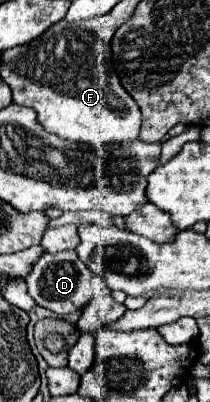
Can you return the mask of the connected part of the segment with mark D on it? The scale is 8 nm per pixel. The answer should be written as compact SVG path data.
M66 250L56 254L44 254L32 266L32 272L26 278L26 286L28 286L28 294L36 300L38 306L62 318L76 310L82 310L88 304L88 300L94 296L92 278L94 278L94 272L78 258L78 254L74 250Z

